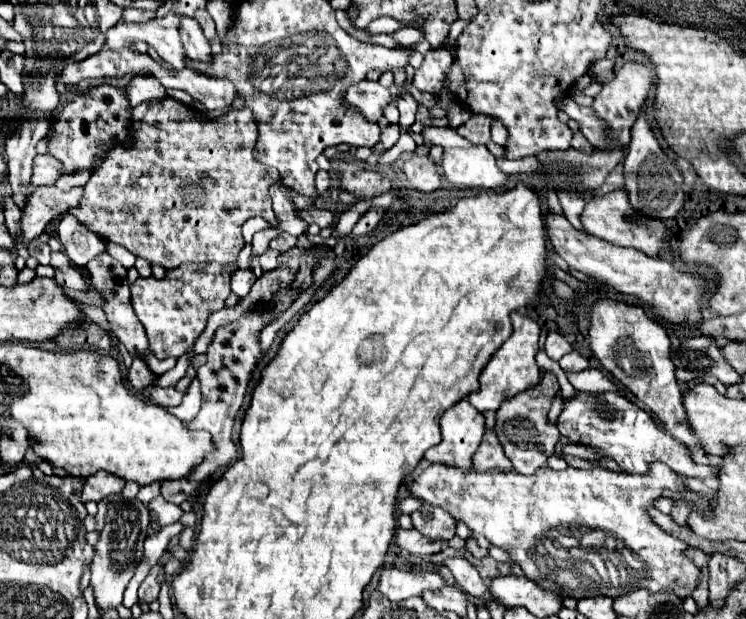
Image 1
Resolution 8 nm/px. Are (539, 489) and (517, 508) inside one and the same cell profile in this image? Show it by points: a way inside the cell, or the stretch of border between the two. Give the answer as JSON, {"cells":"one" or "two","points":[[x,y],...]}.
{"cells":"one","points":[[530,498]]}

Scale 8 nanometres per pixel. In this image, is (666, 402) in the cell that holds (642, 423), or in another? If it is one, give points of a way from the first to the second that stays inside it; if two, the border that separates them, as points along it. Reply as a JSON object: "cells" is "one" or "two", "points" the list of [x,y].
{"cells":"two","points":[[636,401],[638,402],[638,404],[640,404],[640,406],[644,406],[646,410],[652,412],[654,418],[656,418],[656,420],[659,423]]}

